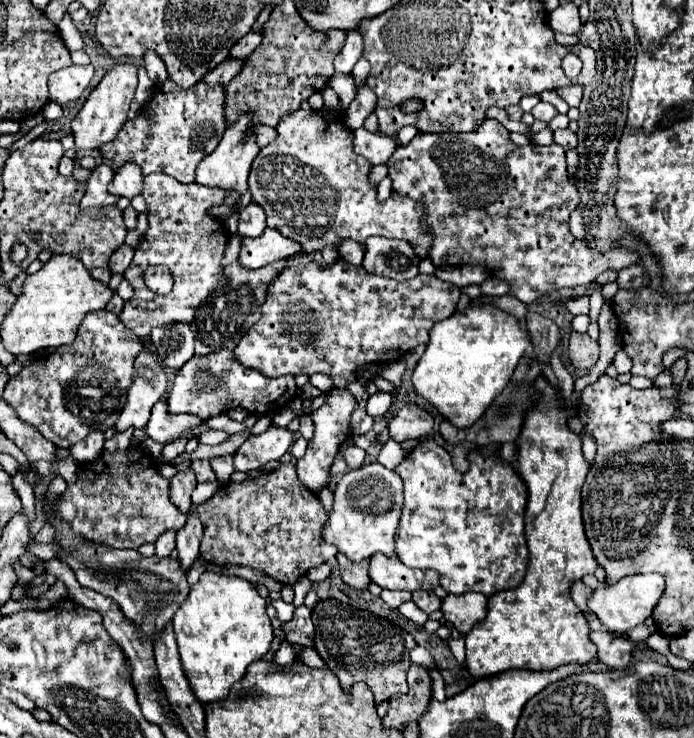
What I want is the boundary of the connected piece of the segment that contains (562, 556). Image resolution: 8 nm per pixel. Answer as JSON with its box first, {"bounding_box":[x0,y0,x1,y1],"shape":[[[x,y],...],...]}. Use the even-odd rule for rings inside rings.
{"bounding_box":[465,376,597,678],"shape":[[[541,376],[535,388],[543,394],[535,412],[529,412],[521,436],[519,436],[519,460],[517,472],[527,484],[529,502],[525,510],[525,538],[529,546],[529,568],[521,586],[505,592],[497,592],[489,598],[487,618],[473,626],[471,632],[465,634],[465,650],[467,650],[467,670],[473,678],[493,676],[495,672],[505,672],[511,668],[529,668],[529,670],[553,670],[557,666],[569,662],[591,662],[595,660],[595,644],[589,640],[589,624],[583,612],[575,606],[569,596],[571,582],[583,578],[585,574],[593,574],[597,562],[593,558],[591,546],[585,538],[583,520],[581,520],[581,486],[591,464],[581,454],[581,440],[567,428],[567,420],[571,416],[571,408],[563,408],[559,402],[559,394],[553,384]]]}

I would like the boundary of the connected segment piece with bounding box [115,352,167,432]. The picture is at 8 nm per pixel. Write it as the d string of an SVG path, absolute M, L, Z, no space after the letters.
M141 352L135 360L135 382L127 392L127 402L115 422L115 432L129 428L145 428L153 404L163 396L167 386L167 370L151 352Z

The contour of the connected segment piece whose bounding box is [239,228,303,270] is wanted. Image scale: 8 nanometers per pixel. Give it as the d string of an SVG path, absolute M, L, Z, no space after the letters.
M265 228L265 232L259 238L243 238L241 250L239 250L239 264L245 268L261 268L265 264L287 260L289 256L295 256L303 252L301 246L285 236L281 236L273 228Z

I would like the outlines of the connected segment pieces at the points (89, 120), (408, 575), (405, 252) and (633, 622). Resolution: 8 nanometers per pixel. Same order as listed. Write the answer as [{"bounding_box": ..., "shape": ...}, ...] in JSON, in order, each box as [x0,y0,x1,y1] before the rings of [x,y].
[{"bounding_box":[71,62,137,150],"shape":[[[119,62],[111,68],[111,72],[105,74],[105,78],[89,94],[87,102],[83,104],[83,108],[71,122],[71,132],[75,138],[77,150],[95,150],[107,144],[109,140],[115,140],[119,128],[127,122],[127,112],[135,98],[135,88],[137,88],[137,66],[135,64]]]},{"bounding_box":[369,554,439,590],"shape":[[[375,554],[369,564],[369,578],[387,590],[433,590],[439,584],[435,570],[413,570],[407,568],[397,556]]]},{"bounding_box":[363,236,419,282],"shape":[[[373,236],[365,242],[367,254],[363,260],[363,268],[367,272],[393,278],[397,282],[405,282],[419,274],[419,258],[413,248],[403,240],[389,240]]]},{"bounding_box":[587,574,665,634],"shape":[[[635,574],[635,576],[625,576],[623,580],[619,580],[617,584],[599,584],[593,594],[587,598],[587,606],[593,614],[597,614],[597,618],[601,620],[601,624],[611,630],[611,632],[617,632],[617,634],[623,634],[627,632],[629,628],[635,628],[639,624],[643,624],[655,604],[659,602],[661,594],[663,594],[663,588],[665,588],[665,580],[661,574]]]}]

